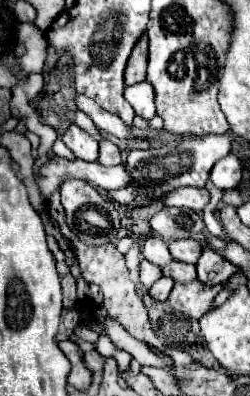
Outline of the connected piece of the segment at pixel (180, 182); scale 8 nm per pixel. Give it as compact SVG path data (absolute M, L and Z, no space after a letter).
M208 134L198 138L180 138L176 142L164 144L160 148L146 148L146 150L130 150L126 160L126 170L130 174L130 186L108 190L108 198L128 208L140 208L158 202L168 192L182 188L182 186L196 186L202 188L208 182L208 174L212 166L230 154L232 138L230 134Z

